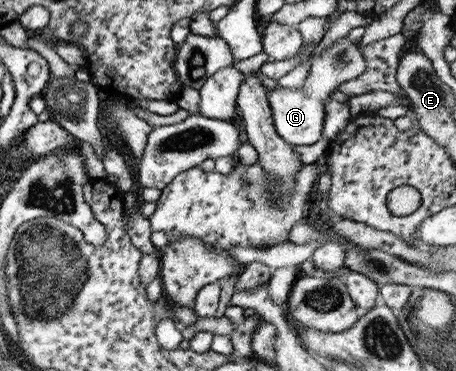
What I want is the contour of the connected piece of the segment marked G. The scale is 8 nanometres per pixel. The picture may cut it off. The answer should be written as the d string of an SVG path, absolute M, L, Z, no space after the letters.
M365 28L351 29L345 36L333 41L325 51L311 59L305 82L299 89L275 88L267 91L267 101L271 110L272 125L276 134L291 145L311 145L322 137L325 118L325 101L329 94L337 90L337 85L359 77L365 71L365 63L358 45Z

